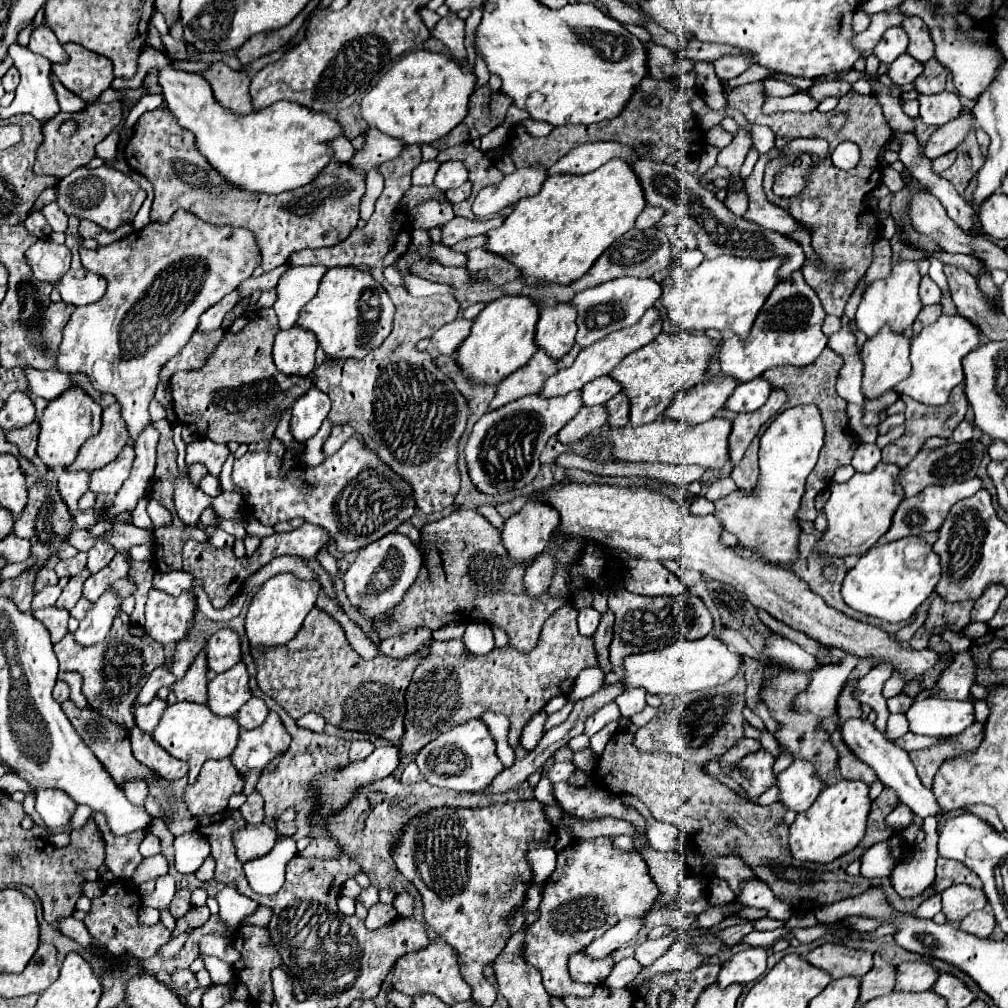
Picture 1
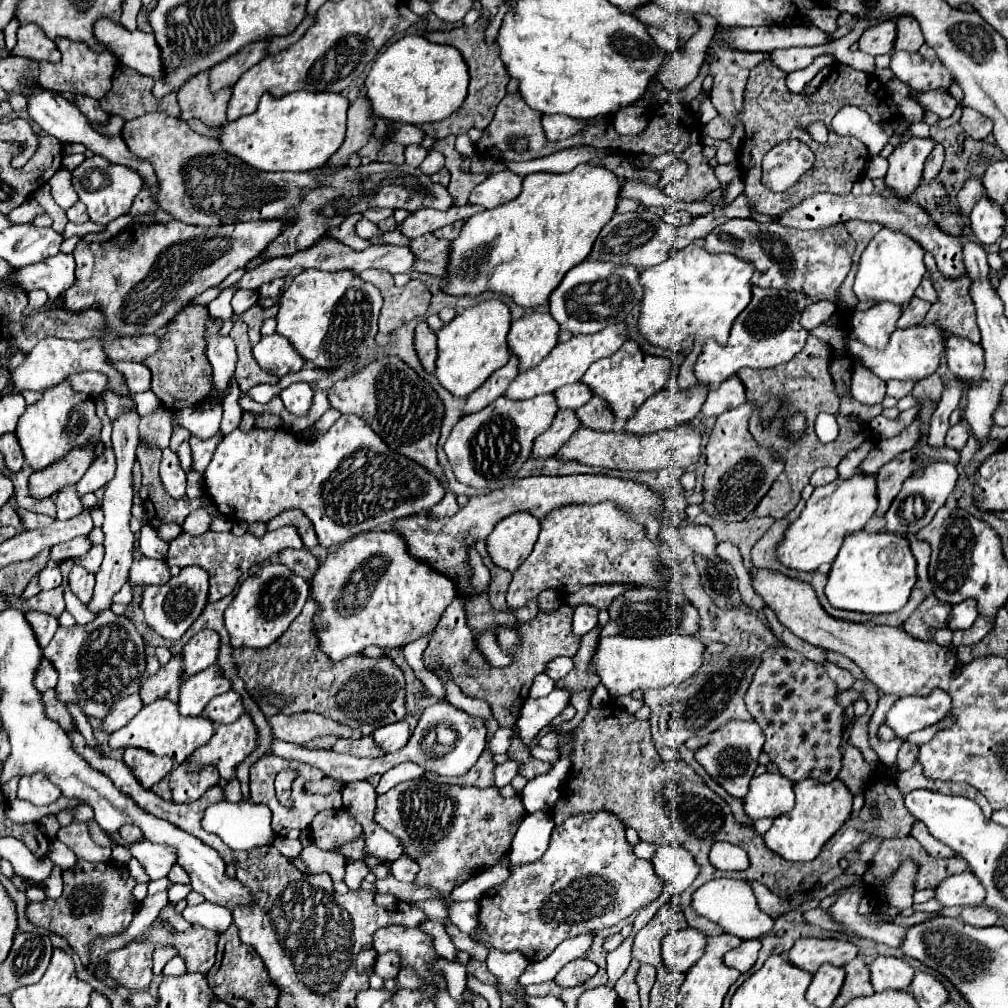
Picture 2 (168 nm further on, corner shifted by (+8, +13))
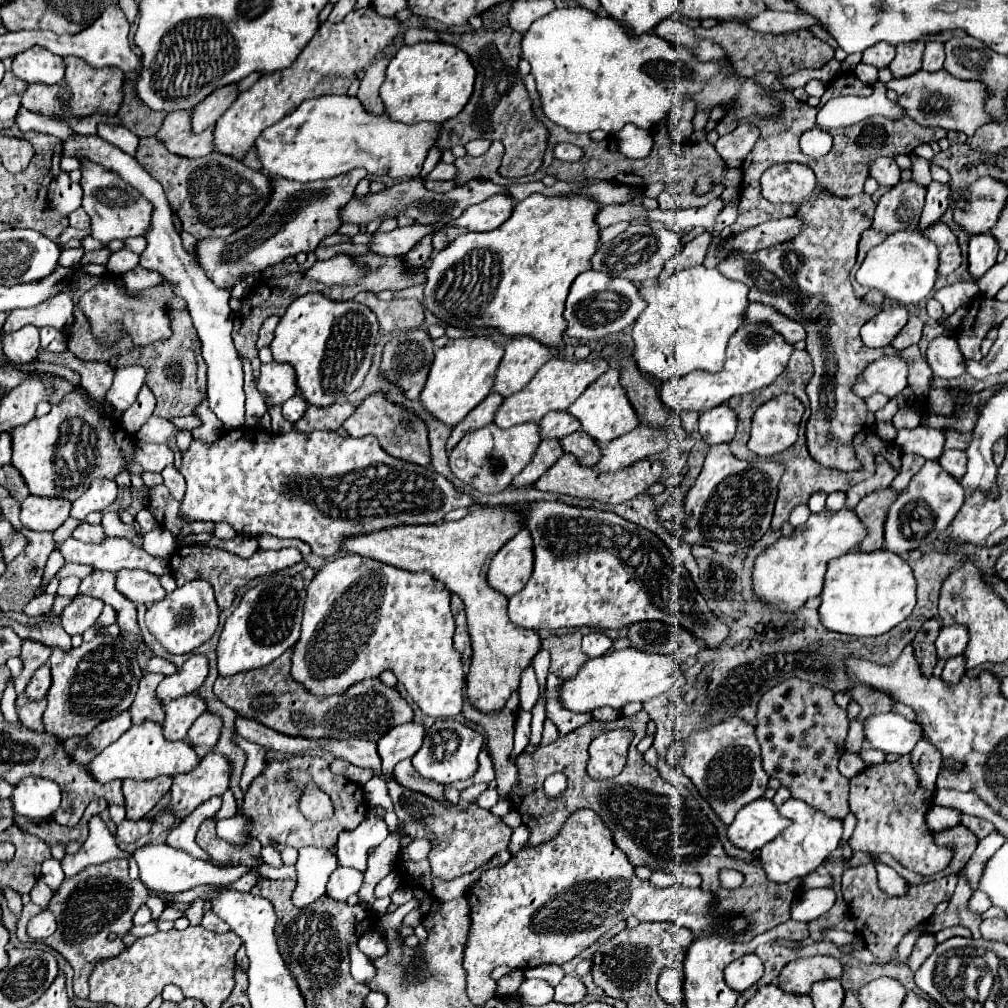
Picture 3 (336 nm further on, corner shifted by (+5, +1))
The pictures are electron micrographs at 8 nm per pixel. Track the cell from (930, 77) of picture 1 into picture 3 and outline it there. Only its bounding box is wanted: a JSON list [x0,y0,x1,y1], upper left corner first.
[923,42,945,72]

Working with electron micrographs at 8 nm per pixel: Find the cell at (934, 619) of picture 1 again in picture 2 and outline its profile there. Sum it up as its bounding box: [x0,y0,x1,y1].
[902,594,952,640]

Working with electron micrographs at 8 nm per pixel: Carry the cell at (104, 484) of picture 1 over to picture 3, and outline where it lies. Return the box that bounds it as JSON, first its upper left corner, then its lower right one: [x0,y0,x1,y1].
[71,478,117,520]

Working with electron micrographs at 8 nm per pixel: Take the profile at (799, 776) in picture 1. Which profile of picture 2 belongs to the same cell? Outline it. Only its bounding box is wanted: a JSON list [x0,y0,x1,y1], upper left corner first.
[744,772,794,820]

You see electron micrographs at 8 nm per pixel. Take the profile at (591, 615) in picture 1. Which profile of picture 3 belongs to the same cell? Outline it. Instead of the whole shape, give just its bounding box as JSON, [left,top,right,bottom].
[583,632,611,658]

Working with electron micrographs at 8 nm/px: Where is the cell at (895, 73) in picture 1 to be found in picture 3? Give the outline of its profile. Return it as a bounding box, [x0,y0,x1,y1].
[885,70,993,136]

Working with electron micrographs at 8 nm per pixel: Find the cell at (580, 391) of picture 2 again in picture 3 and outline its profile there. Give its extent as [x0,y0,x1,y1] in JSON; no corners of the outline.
[537,412,581,440]

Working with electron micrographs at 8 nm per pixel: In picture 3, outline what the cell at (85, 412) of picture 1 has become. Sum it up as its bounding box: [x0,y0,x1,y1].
[11,390,143,502]

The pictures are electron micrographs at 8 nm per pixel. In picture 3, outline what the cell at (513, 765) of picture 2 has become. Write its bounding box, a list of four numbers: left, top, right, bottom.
[475,790,499,808]

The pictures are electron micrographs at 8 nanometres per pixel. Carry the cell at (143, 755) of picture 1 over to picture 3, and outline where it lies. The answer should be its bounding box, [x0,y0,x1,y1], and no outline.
[123,776,171,820]

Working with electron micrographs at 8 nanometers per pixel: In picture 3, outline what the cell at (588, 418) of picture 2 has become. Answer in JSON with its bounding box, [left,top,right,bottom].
[561,430,599,466]

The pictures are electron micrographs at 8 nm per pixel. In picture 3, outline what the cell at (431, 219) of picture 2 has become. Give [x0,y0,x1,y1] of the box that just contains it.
[369,224,433,256]

